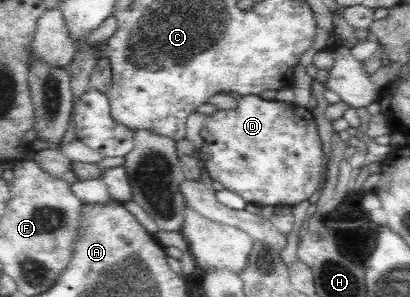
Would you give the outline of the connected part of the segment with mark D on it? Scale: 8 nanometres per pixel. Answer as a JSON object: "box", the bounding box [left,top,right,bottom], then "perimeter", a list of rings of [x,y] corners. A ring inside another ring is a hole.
{"box":[196,94,323,213],"perimeter":[[[249,94],[246,96],[238,96],[237,104],[231,110],[217,110],[211,115],[206,116],[206,124],[208,136],[204,138],[204,143],[196,154],[200,154],[200,161],[203,161],[207,172],[213,181],[221,182],[224,188],[229,192],[234,192],[244,198],[247,202],[253,202],[257,206],[261,206],[264,211],[268,213],[269,210],[273,211],[276,206],[297,206],[303,200],[308,198],[319,188],[321,184],[321,171],[323,160],[323,144],[319,137],[319,130],[317,129],[317,122],[313,117],[313,113],[301,106],[297,107],[293,104],[285,104],[285,102],[278,102],[277,100],[263,100],[259,95]]]}

